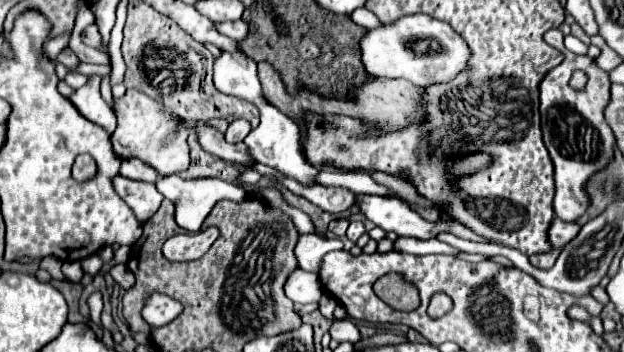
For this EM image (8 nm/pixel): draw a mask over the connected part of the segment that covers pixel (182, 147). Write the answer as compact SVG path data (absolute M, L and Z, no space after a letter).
M126 90L126 94L118 100L114 100L118 126L112 134L112 146L118 158L140 158L152 168L156 168L162 176L176 174L188 168L190 156L188 156L188 126L180 122L180 118L164 108L160 102L148 98L146 94L138 90Z

